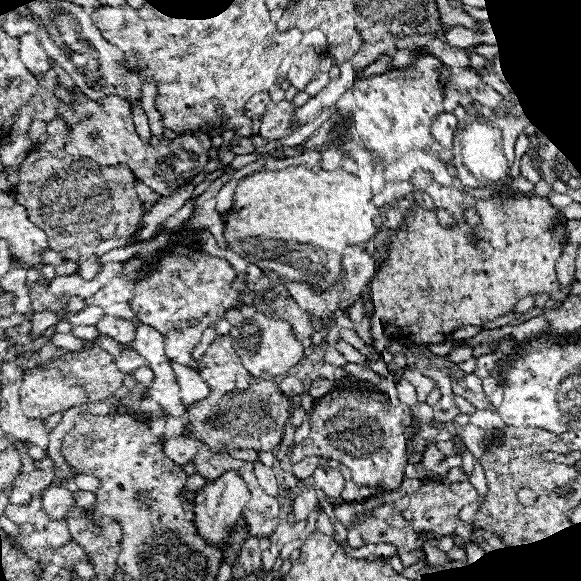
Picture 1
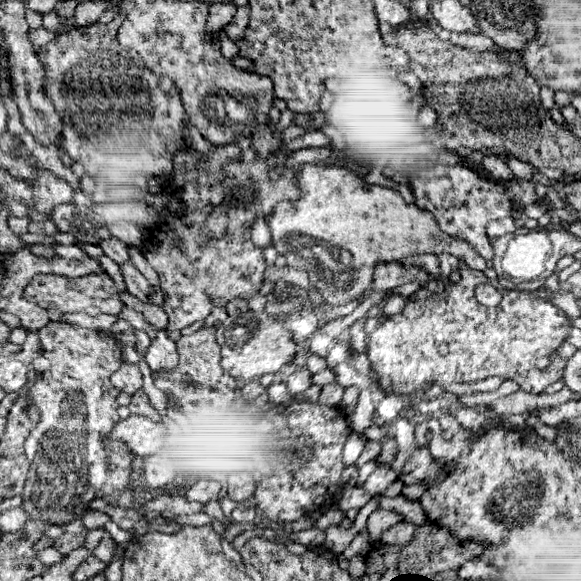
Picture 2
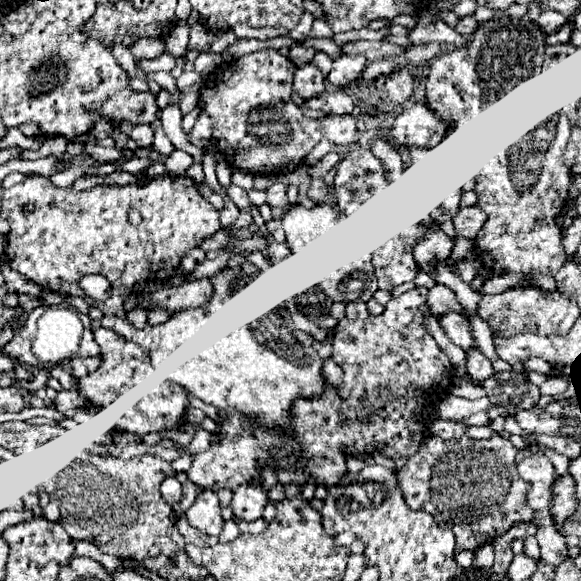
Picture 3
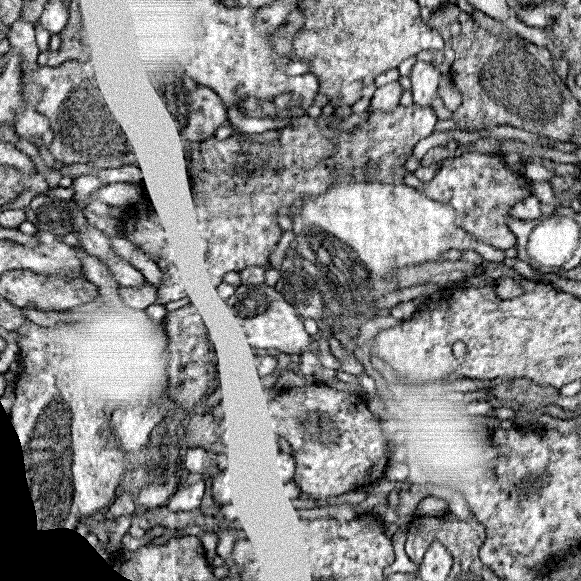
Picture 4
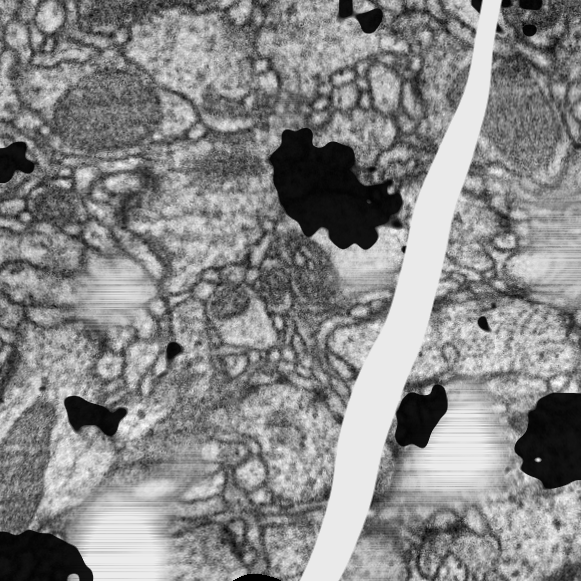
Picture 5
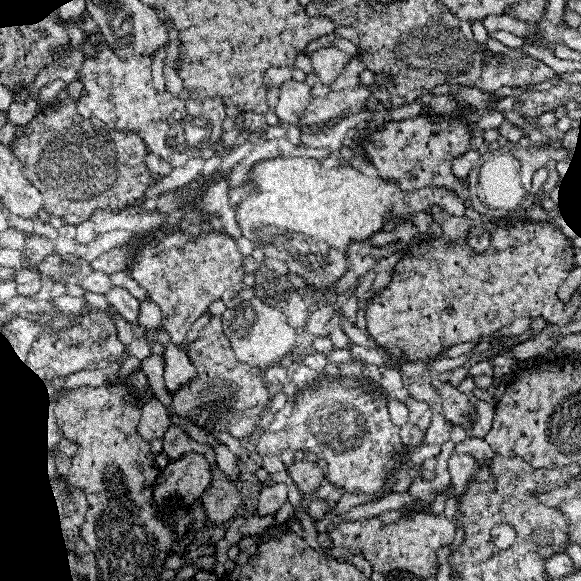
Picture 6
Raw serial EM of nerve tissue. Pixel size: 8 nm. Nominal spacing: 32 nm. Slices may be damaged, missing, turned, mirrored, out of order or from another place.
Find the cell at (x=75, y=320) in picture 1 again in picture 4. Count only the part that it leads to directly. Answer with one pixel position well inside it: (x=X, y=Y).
(x=94, y=242)

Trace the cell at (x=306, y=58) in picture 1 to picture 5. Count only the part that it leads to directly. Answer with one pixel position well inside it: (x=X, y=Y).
(x=385, y=87)

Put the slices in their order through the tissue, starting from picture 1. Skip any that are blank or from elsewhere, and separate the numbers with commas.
1, 6, 2, 3, 4, 5

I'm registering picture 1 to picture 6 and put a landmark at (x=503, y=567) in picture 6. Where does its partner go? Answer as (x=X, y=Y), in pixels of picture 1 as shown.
(x=531, y=523)

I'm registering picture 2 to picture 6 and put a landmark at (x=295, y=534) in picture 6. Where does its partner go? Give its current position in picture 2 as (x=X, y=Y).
(x=211, y=529)

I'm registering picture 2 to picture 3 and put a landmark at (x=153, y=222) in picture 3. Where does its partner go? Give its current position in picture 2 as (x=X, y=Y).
(x=427, y=344)

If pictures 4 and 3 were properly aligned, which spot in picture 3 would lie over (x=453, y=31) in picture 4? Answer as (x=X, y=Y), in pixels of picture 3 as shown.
(x=174, y=559)

